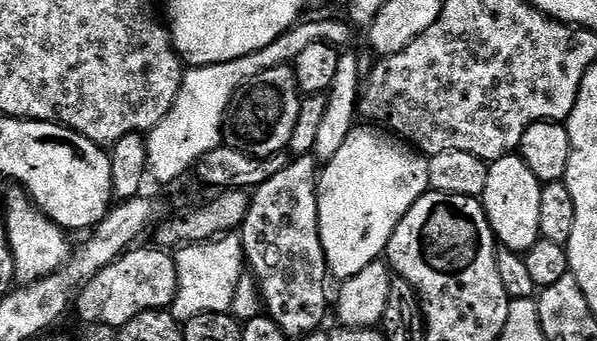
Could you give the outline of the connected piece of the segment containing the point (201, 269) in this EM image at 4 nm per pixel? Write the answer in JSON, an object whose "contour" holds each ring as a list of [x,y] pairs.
{"contour":[[[227,234],[206,243],[179,247],[174,256],[174,265],[178,275],[178,289],[172,305],[175,320],[185,322],[200,314],[230,312],[233,309],[236,286],[244,275],[241,235]]]}

